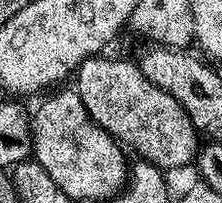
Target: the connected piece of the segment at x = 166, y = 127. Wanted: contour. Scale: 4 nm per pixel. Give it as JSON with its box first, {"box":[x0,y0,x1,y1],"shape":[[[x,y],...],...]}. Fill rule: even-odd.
{"box":[74,56,202,170],"shape":[[[90,56],[74,73],[74,90],[82,98],[89,118],[119,140],[125,149],[133,148],[139,159],[148,160],[161,170],[184,168],[187,164],[189,167],[202,147],[190,114],[186,114],[169,92],[150,82],[133,61],[131,64],[128,60],[104,59]]]}

